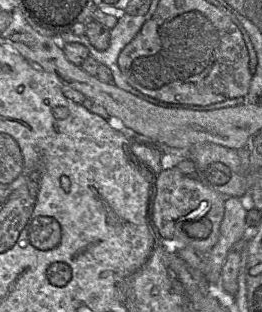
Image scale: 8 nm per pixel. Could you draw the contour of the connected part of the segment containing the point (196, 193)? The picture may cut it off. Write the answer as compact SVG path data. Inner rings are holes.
M177 167L162 170L156 179L156 197L153 220L161 239L167 246L182 248L188 246L203 254L208 254L219 239L220 224L224 216L226 197L205 186L198 179L191 179ZM210 222L210 233L202 238L200 224Z

